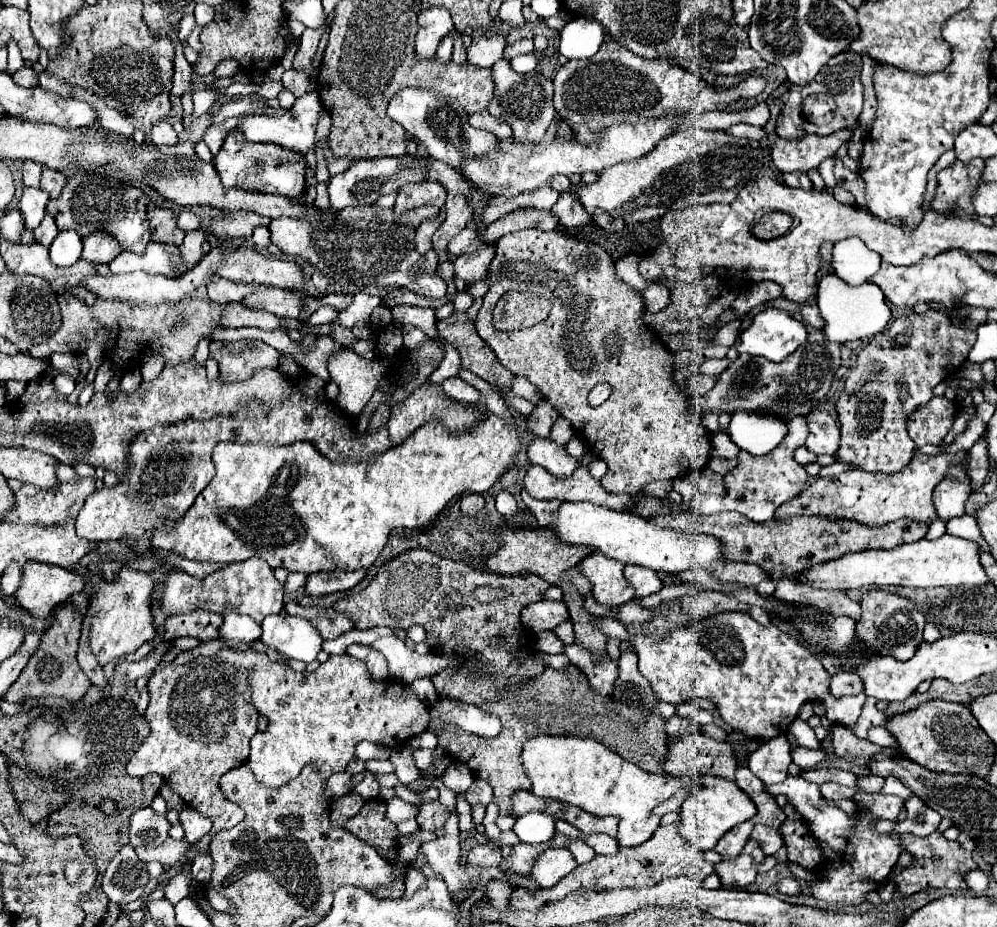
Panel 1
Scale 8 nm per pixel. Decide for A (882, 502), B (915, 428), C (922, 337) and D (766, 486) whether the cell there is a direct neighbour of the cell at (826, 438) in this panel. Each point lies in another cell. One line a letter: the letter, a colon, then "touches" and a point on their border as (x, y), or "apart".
A: apart
B: apart
C: touches (839, 432)
D: touches (808, 430)

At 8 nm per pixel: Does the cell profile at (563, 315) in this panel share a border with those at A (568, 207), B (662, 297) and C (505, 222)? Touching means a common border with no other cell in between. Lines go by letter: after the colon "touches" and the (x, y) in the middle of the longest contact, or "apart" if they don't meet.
A: touches (564, 229)
B: touches (644, 302)
C: touches (527, 228)

